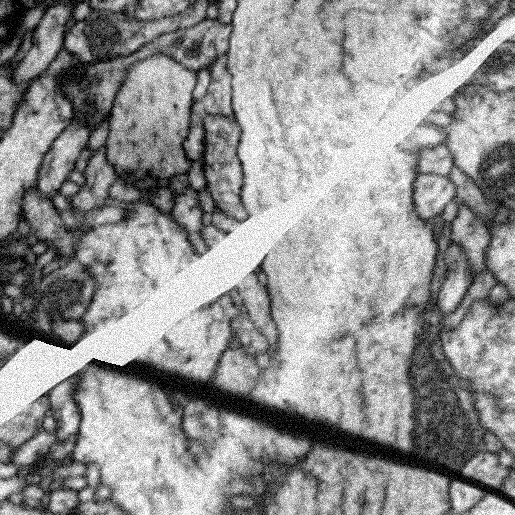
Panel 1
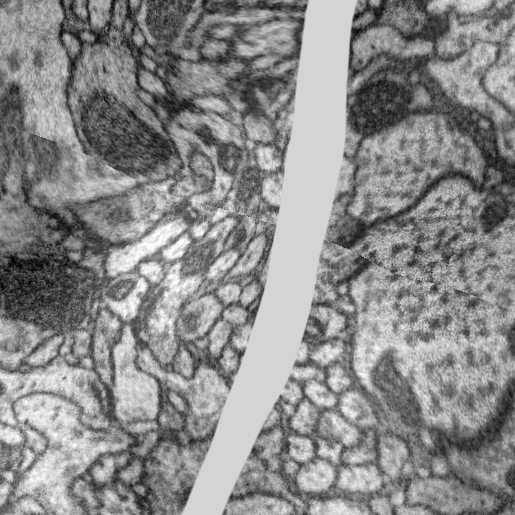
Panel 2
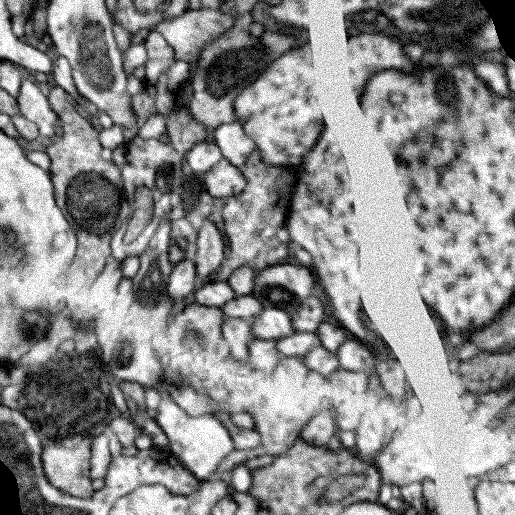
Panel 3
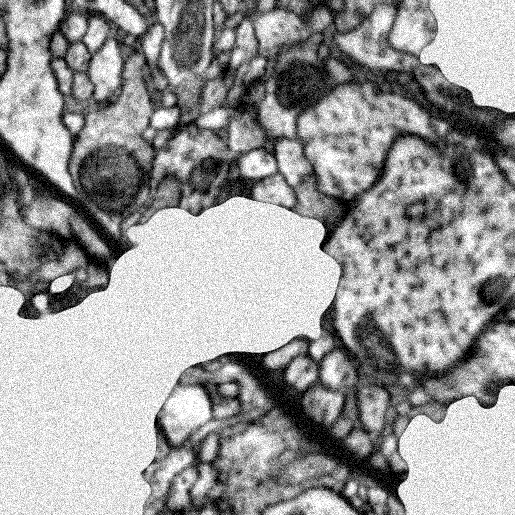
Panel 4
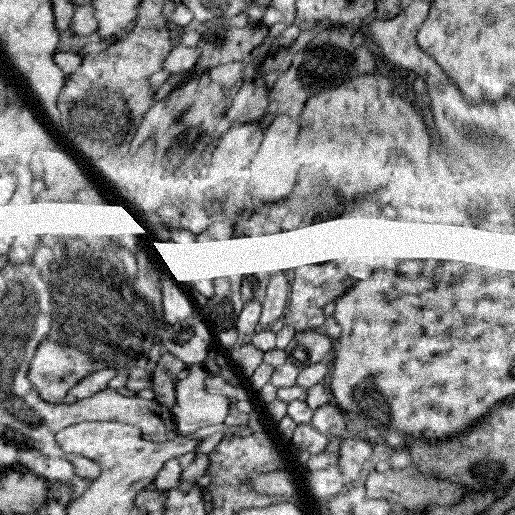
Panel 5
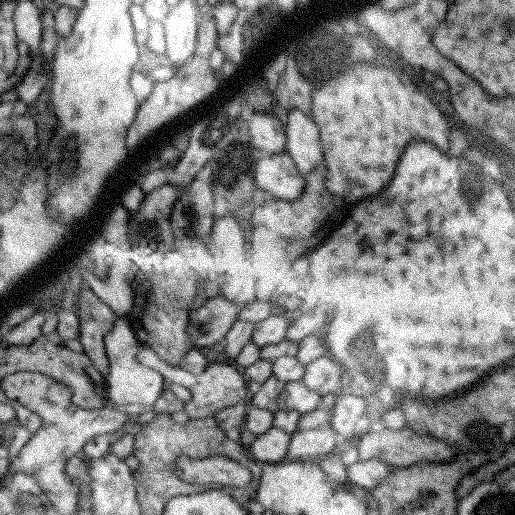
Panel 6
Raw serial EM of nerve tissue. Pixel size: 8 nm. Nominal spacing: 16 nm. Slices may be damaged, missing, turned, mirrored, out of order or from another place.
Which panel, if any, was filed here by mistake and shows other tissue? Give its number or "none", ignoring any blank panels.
1

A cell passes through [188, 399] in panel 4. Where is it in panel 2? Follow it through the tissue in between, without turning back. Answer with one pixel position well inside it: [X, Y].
[135, 395]

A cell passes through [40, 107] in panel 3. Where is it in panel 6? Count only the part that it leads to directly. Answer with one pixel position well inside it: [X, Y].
[180, 30]

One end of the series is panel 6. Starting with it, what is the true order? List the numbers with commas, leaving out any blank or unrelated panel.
6, 2, 5, 4, 3

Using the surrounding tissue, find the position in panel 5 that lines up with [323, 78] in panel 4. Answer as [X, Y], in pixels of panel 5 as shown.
[350, 65]

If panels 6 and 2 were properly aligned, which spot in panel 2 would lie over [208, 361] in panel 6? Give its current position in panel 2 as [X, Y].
[195, 361]

